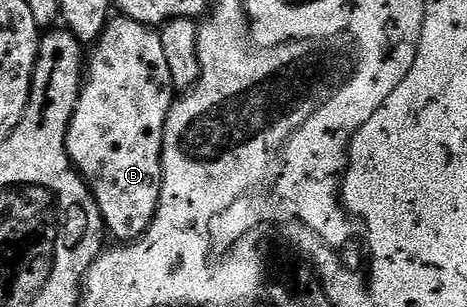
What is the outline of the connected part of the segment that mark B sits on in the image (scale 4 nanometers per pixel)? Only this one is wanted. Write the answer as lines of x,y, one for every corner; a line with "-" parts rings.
114,16
106,25
105,30
101,33
101,37
92,46
93,54
87,57
87,72
83,77
81,94
77,100
77,106
73,112
73,118
69,124
69,129
65,133
65,146
69,152
69,161
73,164
74,169
81,174
86,185
89,186
93,197
97,201
97,206
101,212
101,220
104,228
114,238
117,243
132,243
138,241
147,231
147,227
153,222
153,216
157,210
159,203
159,195
161,194
161,152
163,151
163,131
167,123
167,115
171,111
175,100
175,90
173,88
173,80
171,79
171,71
167,71
167,55
163,51
163,43
161,42
160,32
156,28
139,23
130,17

